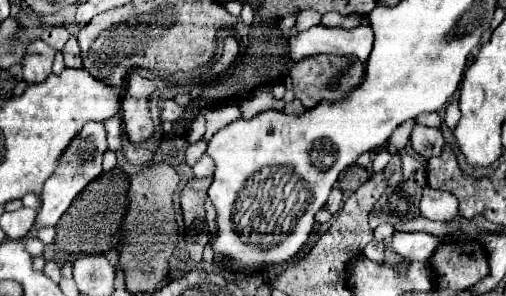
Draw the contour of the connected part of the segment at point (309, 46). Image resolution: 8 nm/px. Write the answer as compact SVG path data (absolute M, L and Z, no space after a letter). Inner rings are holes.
M318 24L290 38L288 56L292 62L298 62L302 58L328 52L328 54L354 54L362 62L366 62L372 50L372 42L374 42L372 28L368 24L356 26L352 30L346 30L340 26L326 28Z

